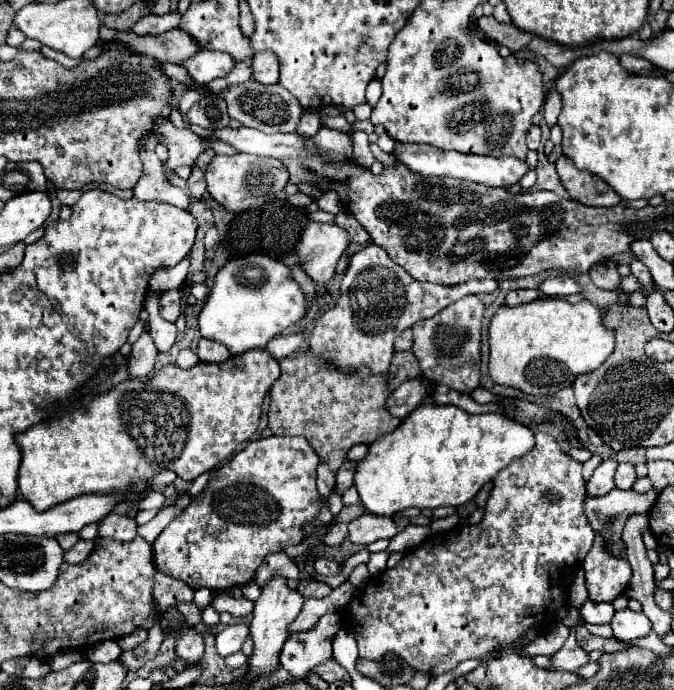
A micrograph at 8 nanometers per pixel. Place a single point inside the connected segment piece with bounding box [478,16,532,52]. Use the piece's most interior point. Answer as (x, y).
(508, 35)

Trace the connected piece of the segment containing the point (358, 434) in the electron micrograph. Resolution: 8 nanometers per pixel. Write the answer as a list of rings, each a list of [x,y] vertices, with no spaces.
[[[310,348],[298,350],[292,358],[282,358],[280,368],[282,374],[270,390],[268,428],[274,436],[304,436],[320,456],[318,492],[322,496],[322,510],[318,512],[318,522],[306,526],[306,536],[310,536],[318,526],[332,520],[328,496],[334,490],[336,472],[346,460],[348,448],[360,442],[370,444],[376,438],[394,432],[400,418],[392,416],[386,408],[386,400],[392,394],[388,388],[388,372],[378,374],[378,378],[374,378],[374,374],[362,374],[362,370],[358,370],[358,374],[342,374],[330,370],[330,366],[322,366],[322,362],[310,354]]]

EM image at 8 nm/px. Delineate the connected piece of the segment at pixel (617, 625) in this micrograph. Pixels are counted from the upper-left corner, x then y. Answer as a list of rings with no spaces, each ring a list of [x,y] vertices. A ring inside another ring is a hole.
[[[630,608],[614,612],[614,618],[610,622],[614,636],[620,640],[634,640],[642,638],[650,632],[650,620],[642,612],[634,612]]]

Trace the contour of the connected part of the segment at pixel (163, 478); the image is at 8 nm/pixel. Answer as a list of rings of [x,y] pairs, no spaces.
[[[162,470],[162,472],[158,472],[158,474],[148,482],[148,488],[150,488],[150,486],[166,486],[166,484],[172,484],[176,478],[178,478],[178,476],[176,476],[172,470]]]

